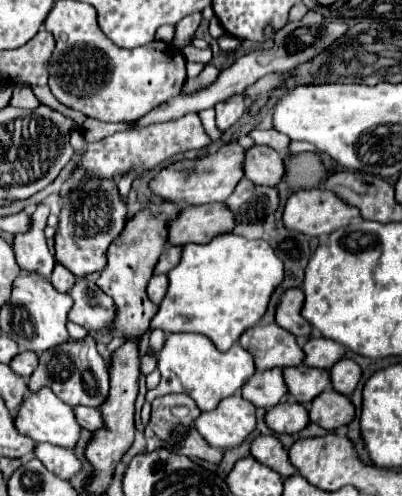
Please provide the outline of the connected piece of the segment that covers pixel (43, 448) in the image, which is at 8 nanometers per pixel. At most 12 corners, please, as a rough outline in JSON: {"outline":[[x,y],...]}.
{"outline":[[40,443],[34,455],[60,479],[80,471],[70,449]]}

